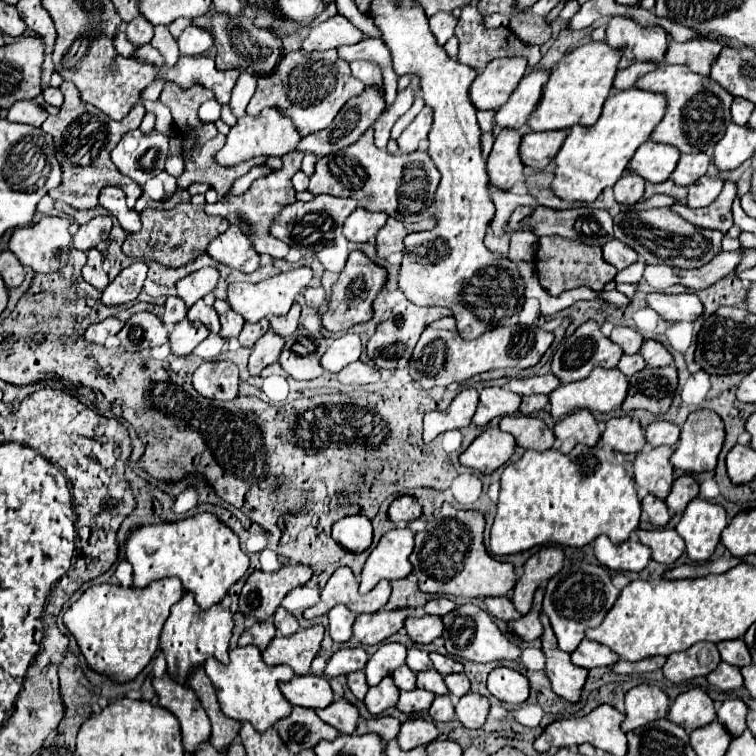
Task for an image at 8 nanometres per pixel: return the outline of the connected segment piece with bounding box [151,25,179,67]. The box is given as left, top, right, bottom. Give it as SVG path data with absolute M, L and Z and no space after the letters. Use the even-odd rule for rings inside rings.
M157 25L155 27L155 35L153 35L151 45L165 57L165 61L167 61L169 67L173 67L173 63L177 63L179 49L177 49L177 43L171 37L171 33L169 33L167 27L163 27L163 25Z

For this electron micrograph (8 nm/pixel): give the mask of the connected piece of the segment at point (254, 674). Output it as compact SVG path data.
M253 645L247 647L237 647L229 651L229 663L221 665L215 659L209 659L205 663L205 673L211 679L217 699L221 705L221 711L235 721L249 721L259 733L267 731L273 727L279 719L285 719L291 715L291 703L281 695L279 683L281 681L291 681L293 679L293 669L287 665L277 665L277 667L267 667L263 663L261 651Z

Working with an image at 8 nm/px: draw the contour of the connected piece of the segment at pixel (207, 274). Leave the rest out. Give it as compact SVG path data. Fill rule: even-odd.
M213 267L199 269L175 283L177 297L183 299L187 307L191 307L193 303L197 303L199 299L203 299L207 293L211 293L215 289L217 279L219 279L217 269L213 269Z

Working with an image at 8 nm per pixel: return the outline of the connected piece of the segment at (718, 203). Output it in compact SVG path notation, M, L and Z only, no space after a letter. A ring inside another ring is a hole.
M727 181L723 185L723 191L719 193L719 197L703 209L691 209L687 205L671 205L670 209L697 227L717 229L721 233L727 233L729 227L733 225L731 203L733 203L735 195L737 195L737 185Z

